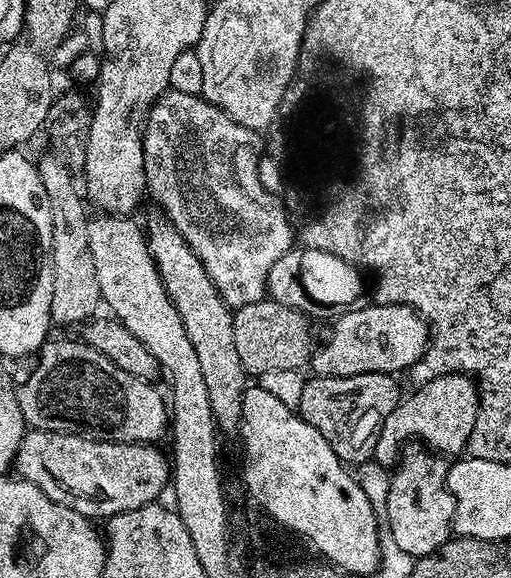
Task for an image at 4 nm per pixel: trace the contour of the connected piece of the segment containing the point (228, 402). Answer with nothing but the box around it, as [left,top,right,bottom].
[146,219,246,434]

